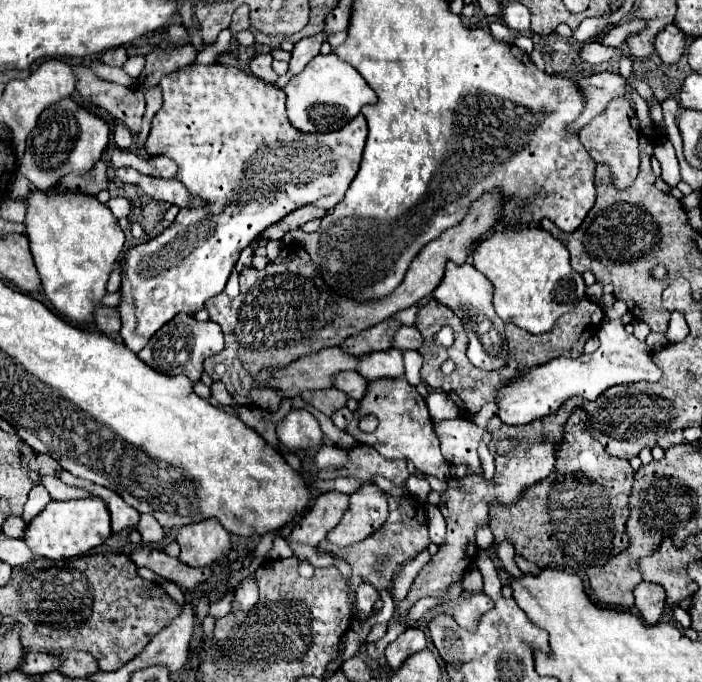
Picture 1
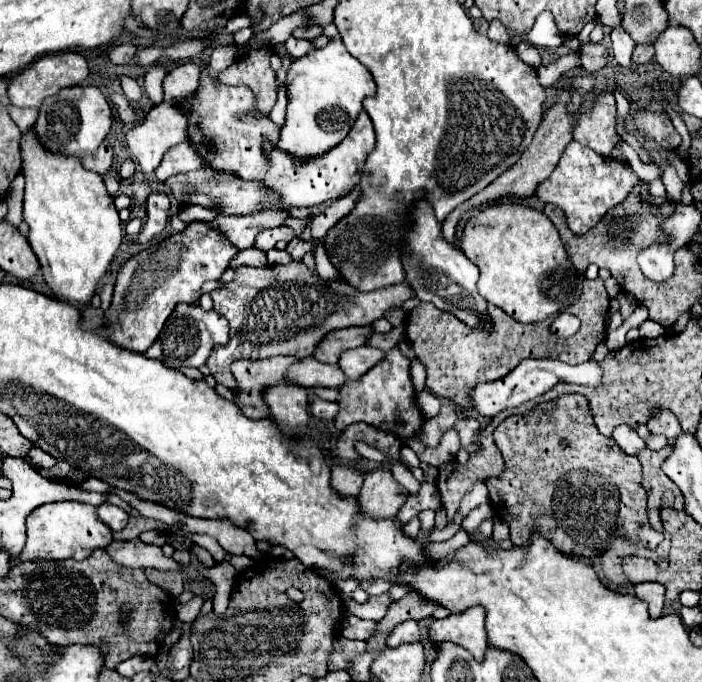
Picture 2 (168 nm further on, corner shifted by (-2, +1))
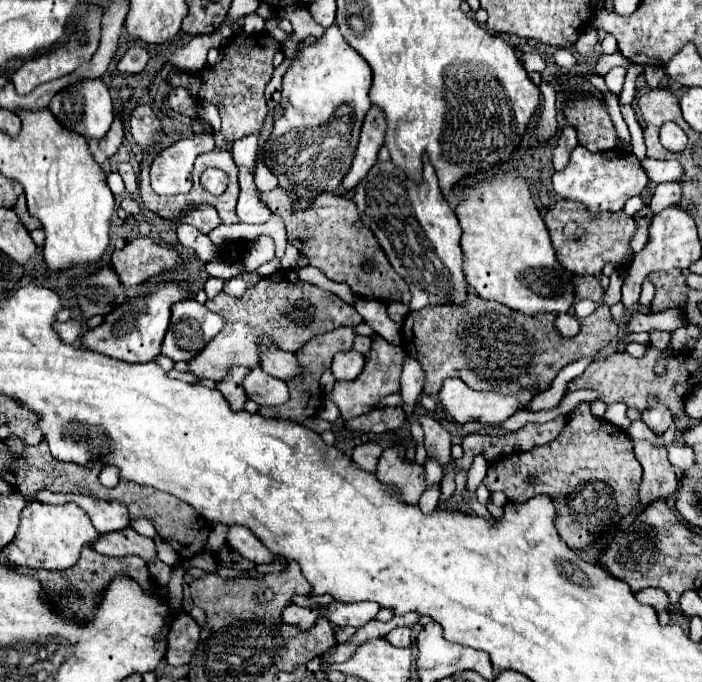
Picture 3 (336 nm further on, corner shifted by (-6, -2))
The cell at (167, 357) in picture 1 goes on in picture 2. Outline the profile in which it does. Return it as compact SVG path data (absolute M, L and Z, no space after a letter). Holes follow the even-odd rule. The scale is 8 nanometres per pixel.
M179 303L171 317L167 319L163 331L159 333L157 341L145 351L147 357L163 361L171 369L181 367L201 367L205 365L211 349L215 343L227 343L229 341L229 321L219 315L217 311L205 311L201 305L189 305Z

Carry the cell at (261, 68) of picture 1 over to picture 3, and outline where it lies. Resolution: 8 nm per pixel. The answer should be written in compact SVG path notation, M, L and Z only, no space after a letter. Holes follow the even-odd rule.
M259 32L249 36L249 40L239 40L235 36L225 48L221 48L219 60L215 66L205 66L201 72L195 74L177 74L169 80L171 86L187 86L197 100L209 100L219 106L221 112L221 130L215 132L217 146L229 150L239 138L257 132L265 116L269 112L265 100L265 86L273 76L273 56L281 50L281 44L273 40L269 34Z

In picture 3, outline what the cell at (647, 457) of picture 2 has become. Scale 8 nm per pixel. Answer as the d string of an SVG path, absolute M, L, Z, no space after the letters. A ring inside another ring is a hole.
M635 442L635 456L643 466L641 482L641 510L659 498L671 498L677 488L677 476L667 460L667 450L651 446L649 442Z

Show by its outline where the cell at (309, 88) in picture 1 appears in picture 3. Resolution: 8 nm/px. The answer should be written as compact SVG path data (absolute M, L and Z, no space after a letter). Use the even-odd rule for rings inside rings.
M337 26L327 28L323 38L317 40L317 44L299 50L295 62L283 74L283 92L281 92L283 116L275 122L271 136L265 142L265 164L279 178L281 188L293 190L301 196L295 208L299 210L307 208L313 196L321 192L333 192L339 188L343 176L351 166L363 118L371 108L367 96L369 88L371 88L369 64L343 40Z

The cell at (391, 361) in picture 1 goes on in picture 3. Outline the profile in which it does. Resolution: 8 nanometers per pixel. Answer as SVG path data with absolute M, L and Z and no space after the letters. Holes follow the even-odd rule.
M351 350L351 352L339 352L339 356L335 356L333 360L331 370L337 380L355 380L361 374L363 366L365 366L365 354Z

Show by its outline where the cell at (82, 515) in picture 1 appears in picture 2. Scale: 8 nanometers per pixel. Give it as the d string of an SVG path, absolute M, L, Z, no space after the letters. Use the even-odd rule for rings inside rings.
M63 501L63 503L45 503L33 509L27 517L27 541L23 551L19 553L19 561L37 561L37 559L87 559L93 549L107 547L113 541L111 529L99 521L97 509L79 501Z

